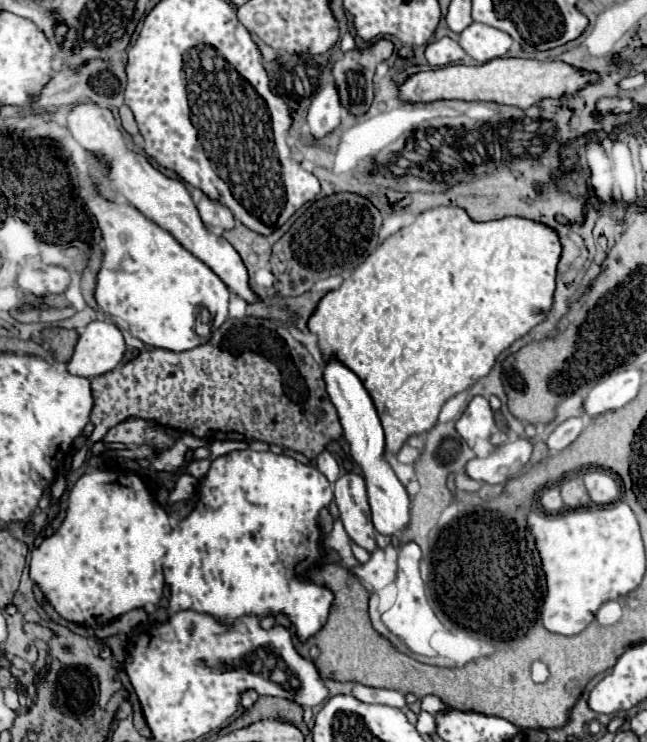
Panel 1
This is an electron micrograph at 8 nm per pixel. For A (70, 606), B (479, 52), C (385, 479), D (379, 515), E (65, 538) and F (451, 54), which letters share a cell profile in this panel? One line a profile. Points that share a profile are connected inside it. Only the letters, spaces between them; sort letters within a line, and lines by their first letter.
A E
B
C D
F

